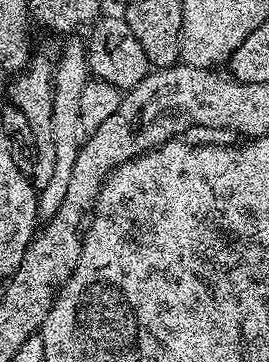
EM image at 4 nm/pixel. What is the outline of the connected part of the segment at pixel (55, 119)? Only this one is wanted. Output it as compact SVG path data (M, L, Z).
M73 38L62 48L61 55L53 62L51 140L55 144L55 168L51 168L51 172L44 179L45 187L40 187L37 196L38 219L53 218L59 204L63 204L63 196L67 196L67 184L71 184L71 168L75 164L75 156L79 156L83 141L83 131L79 120L79 100L83 96L83 88L90 80L91 71L86 43Z

